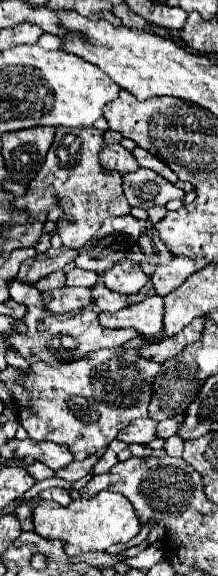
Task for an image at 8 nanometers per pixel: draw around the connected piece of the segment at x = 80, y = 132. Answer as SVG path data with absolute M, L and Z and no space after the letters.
M57 128L45 164L29 184L29 188L51 188L55 192L57 206L63 210L55 232L67 248L83 248L99 230L103 220L131 212L131 204L125 200L121 186L123 176L119 172L109 172L99 164L99 154L105 146L103 132L97 128Z

